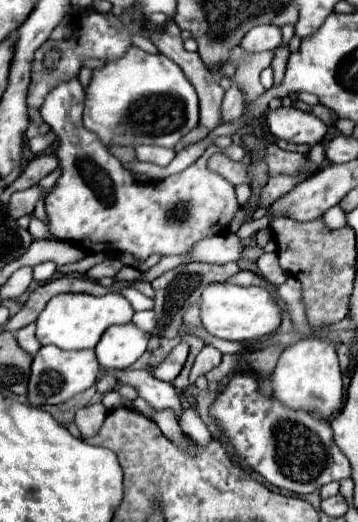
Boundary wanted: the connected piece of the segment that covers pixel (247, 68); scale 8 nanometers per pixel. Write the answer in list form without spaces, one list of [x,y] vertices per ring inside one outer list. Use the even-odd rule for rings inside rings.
[[[235,47],[231,51],[231,61],[237,63],[235,79],[243,89],[243,95],[247,97],[247,107],[253,99],[257,99],[265,89],[259,83],[259,73],[271,65],[273,51],[261,53],[243,53],[243,49]]]

